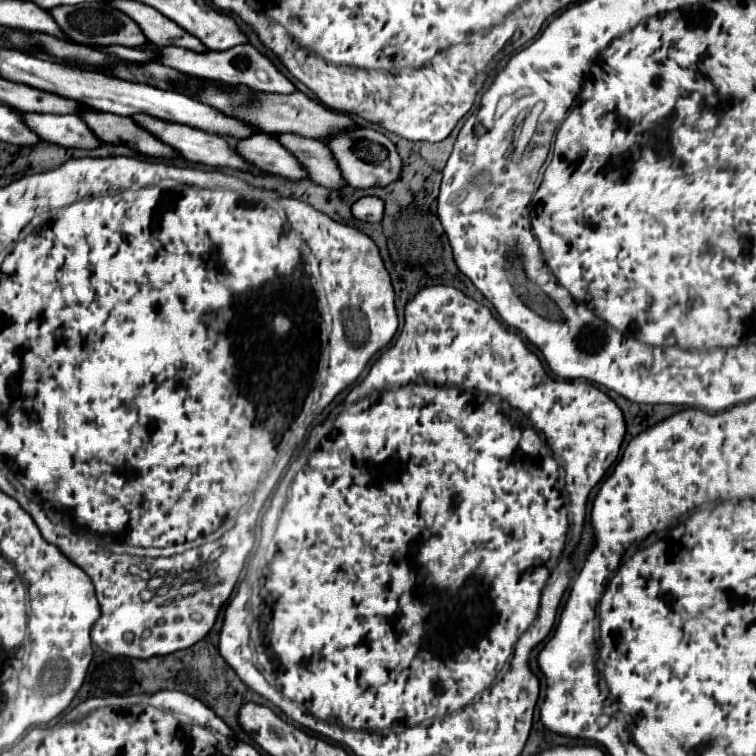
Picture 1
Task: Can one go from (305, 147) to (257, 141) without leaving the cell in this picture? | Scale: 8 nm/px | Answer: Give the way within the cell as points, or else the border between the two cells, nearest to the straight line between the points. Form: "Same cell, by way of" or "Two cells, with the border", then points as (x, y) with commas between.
Two cells, with the border (275, 136), (278, 142), (286, 150), (290, 151), (290, 154), (294, 156), (297, 163), (306, 171), (307, 179)

